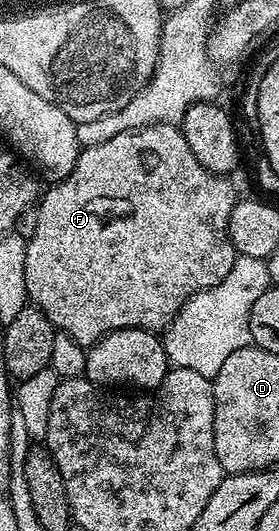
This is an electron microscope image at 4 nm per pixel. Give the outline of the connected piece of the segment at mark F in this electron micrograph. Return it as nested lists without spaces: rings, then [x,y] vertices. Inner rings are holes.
[[[153,123],[150,127],[139,127],[137,131],[123,131],[110,137],[110,141],[102,141],[102,145],[83,148],[68,176],[53,182],[53,187],[45,195],[43,192],[38,199],[38,226],[34,228],[34,237],[26,240],[26,293],[31,306],[41,310],[57,332],[74,337],[74,341],[86,349],[118,329],[163,332],[190,296],[218,285],[218,281],[222,281],[222,277],[226,277],[234,265],[237,253],[230,241],[228,226],[234,205],[238,202],[238,194],[232,181],[206,169],[206,165],[194,157],[194,149],[186,145],[183,130],[171,123]]]

